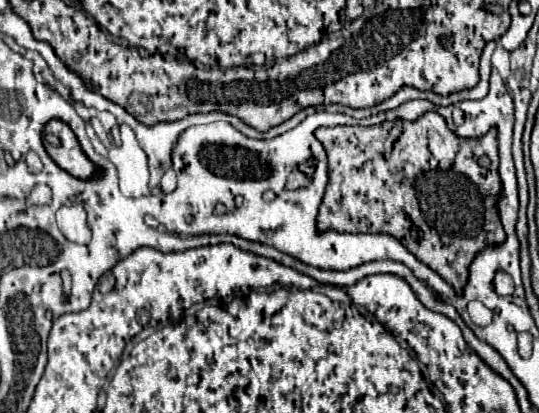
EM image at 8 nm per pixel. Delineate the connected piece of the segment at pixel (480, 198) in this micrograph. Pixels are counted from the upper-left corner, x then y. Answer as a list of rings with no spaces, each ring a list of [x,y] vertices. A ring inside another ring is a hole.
[[[426,112],[416,122],[384,122],[380,126],[332,126],[318,128],[316,138],[328,154],[328,186],[318,214],[318,230],[338,232],[384,232],[398,238],[420,262],[436,270],[454,290],[462,292],[468,266],[478,250],[504,240],[498,212],[494,210],[500,192],[496,128],[480,138],[458,138],[446,128],[438,112]],[[412,224],[418,224],[420,238],[412,238]]]

